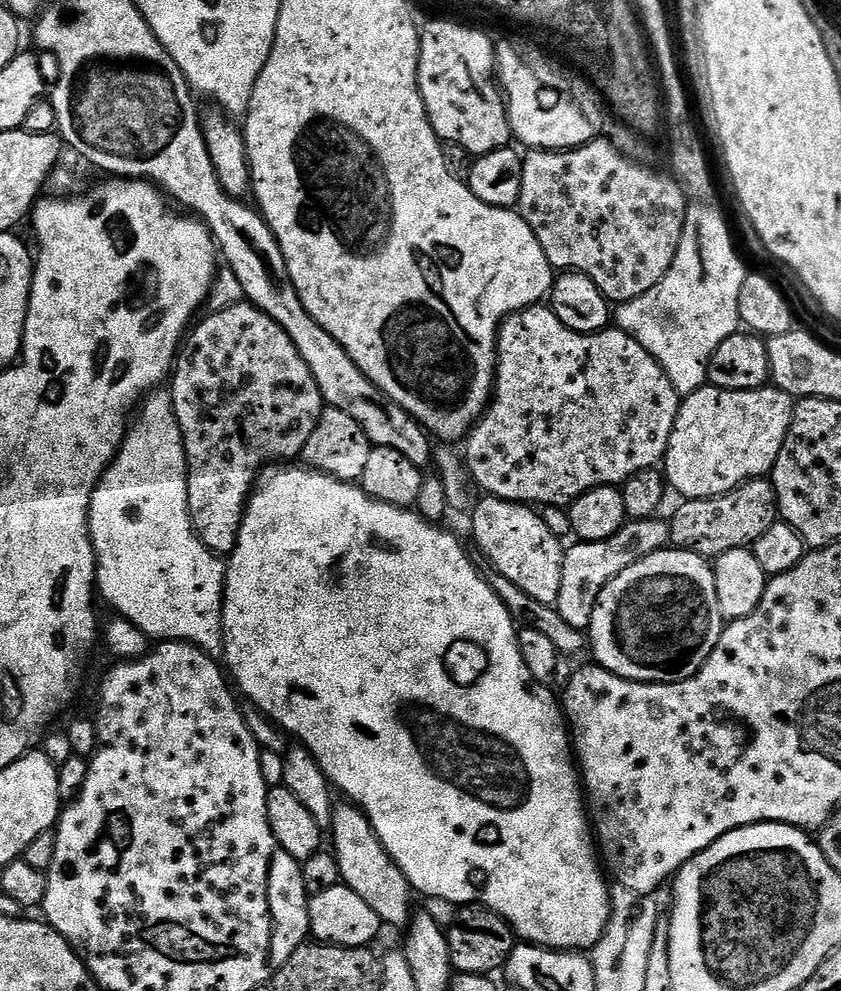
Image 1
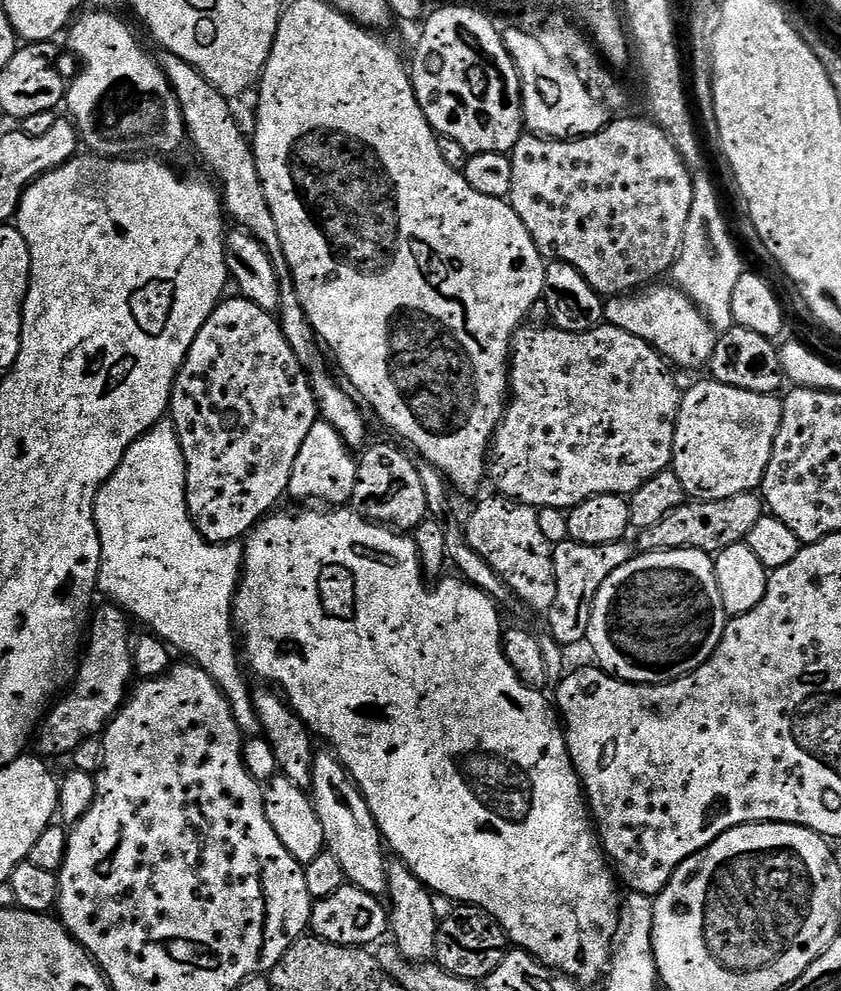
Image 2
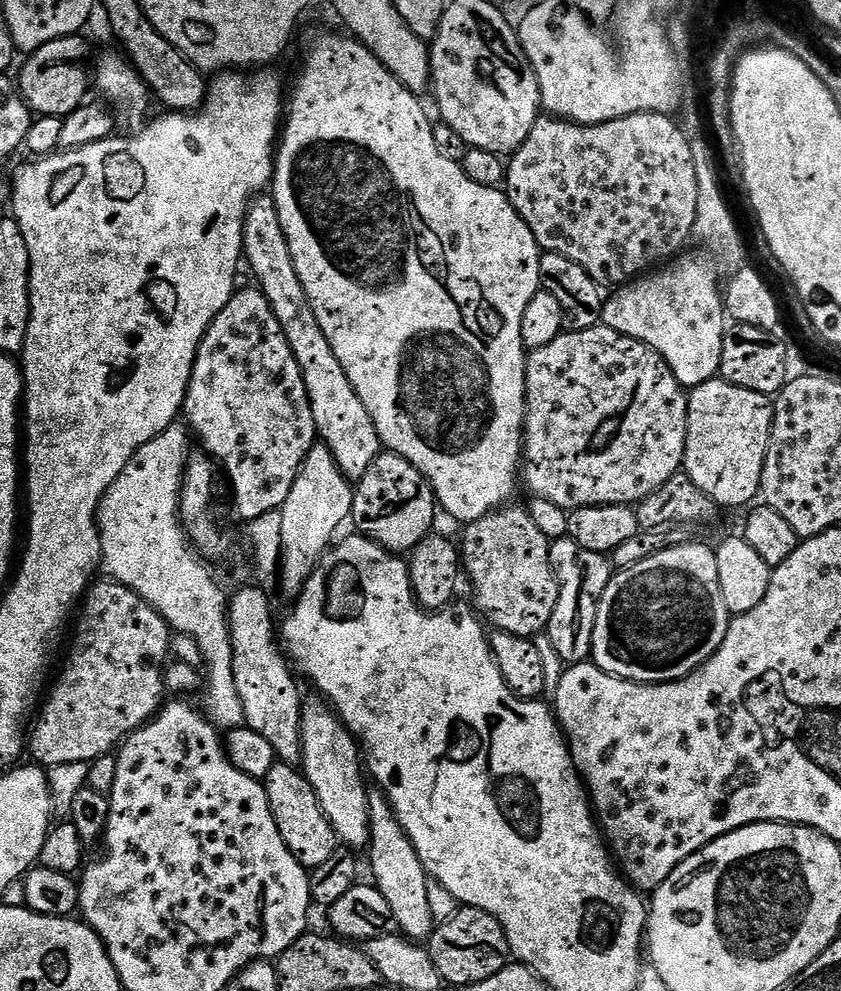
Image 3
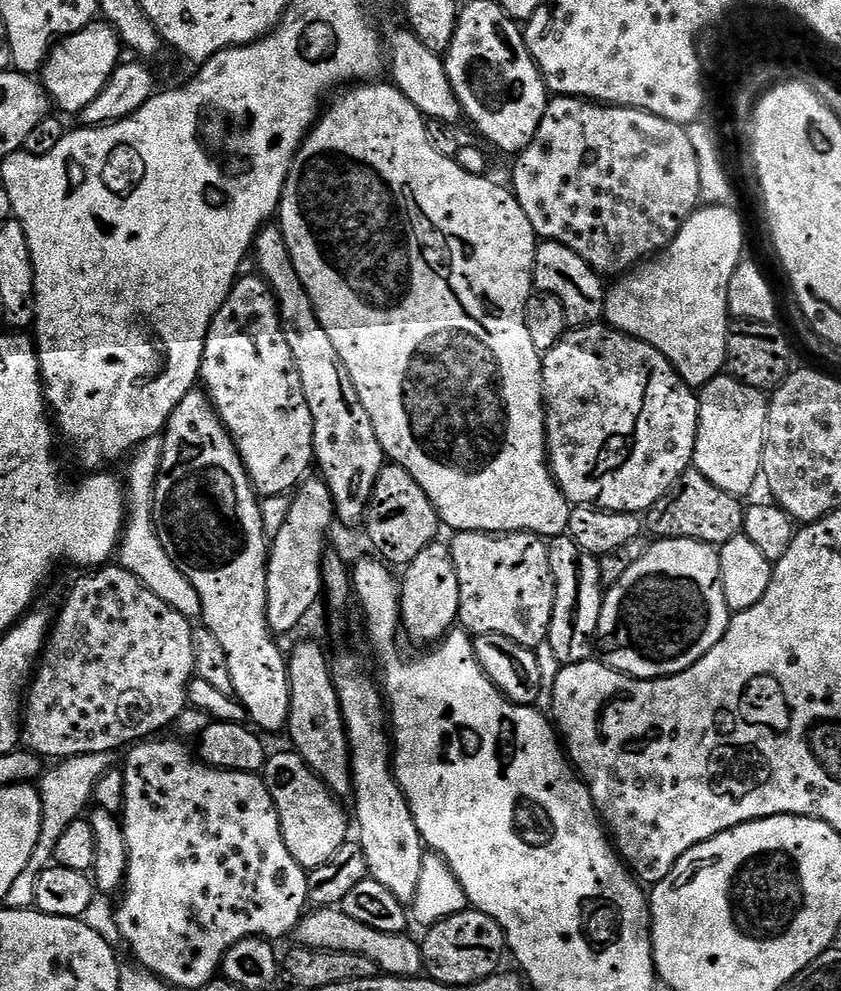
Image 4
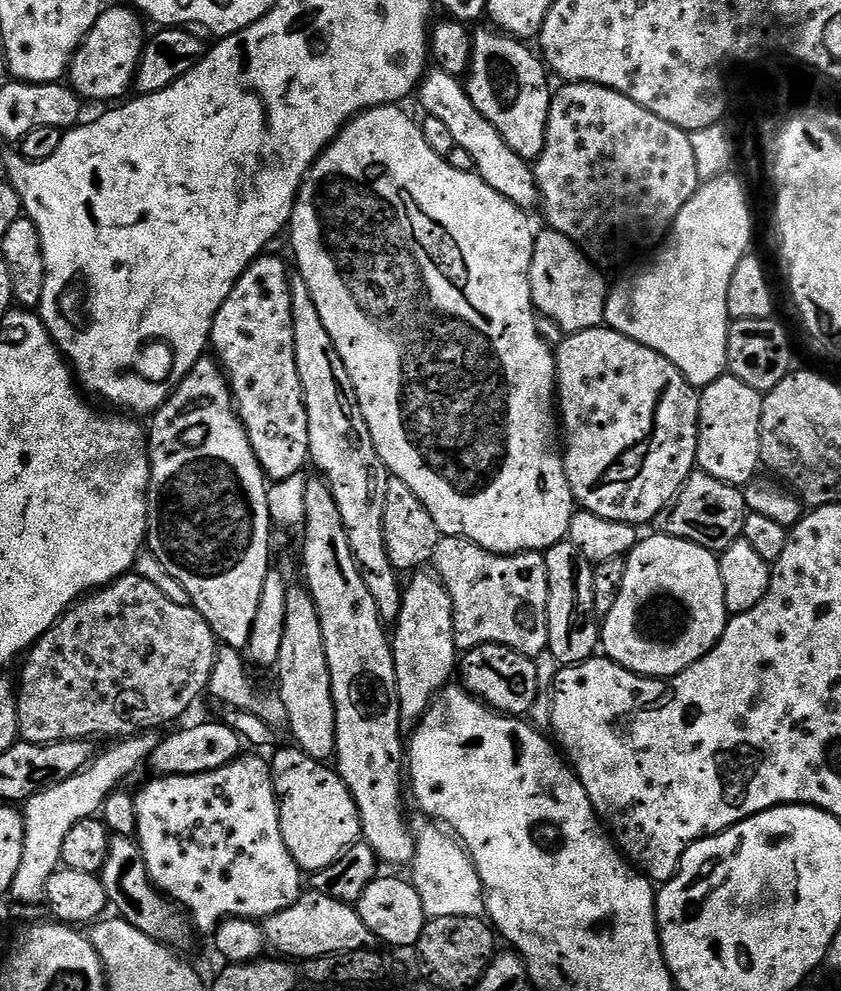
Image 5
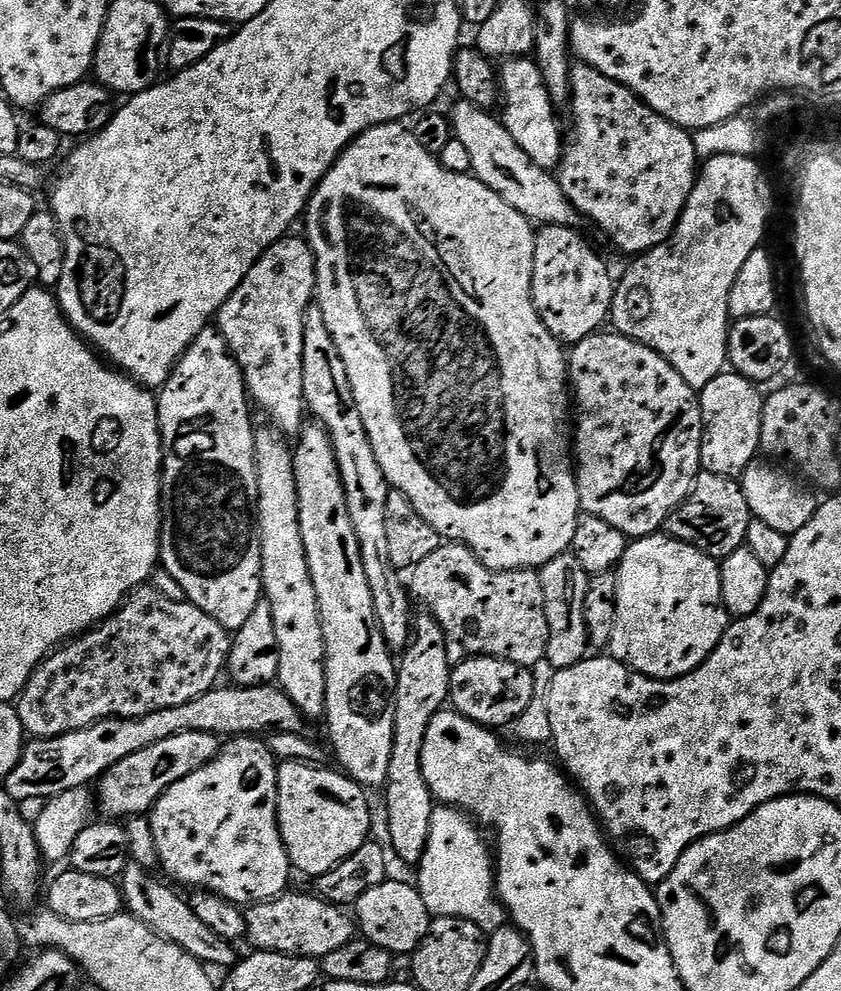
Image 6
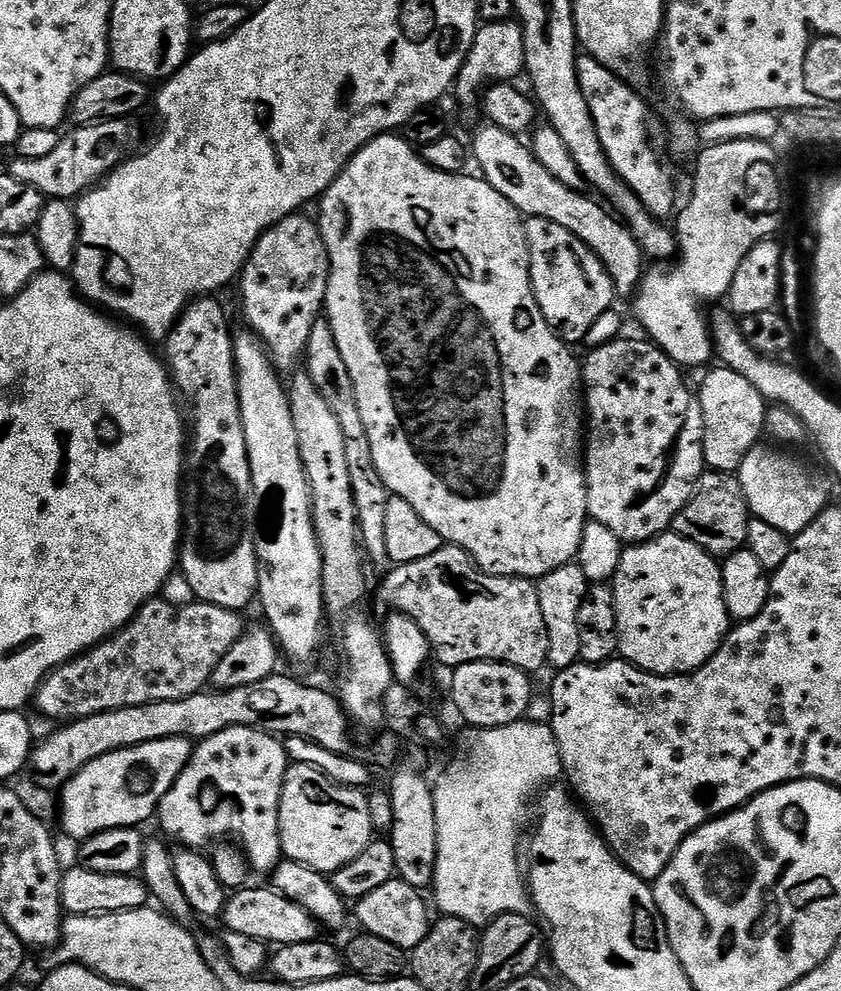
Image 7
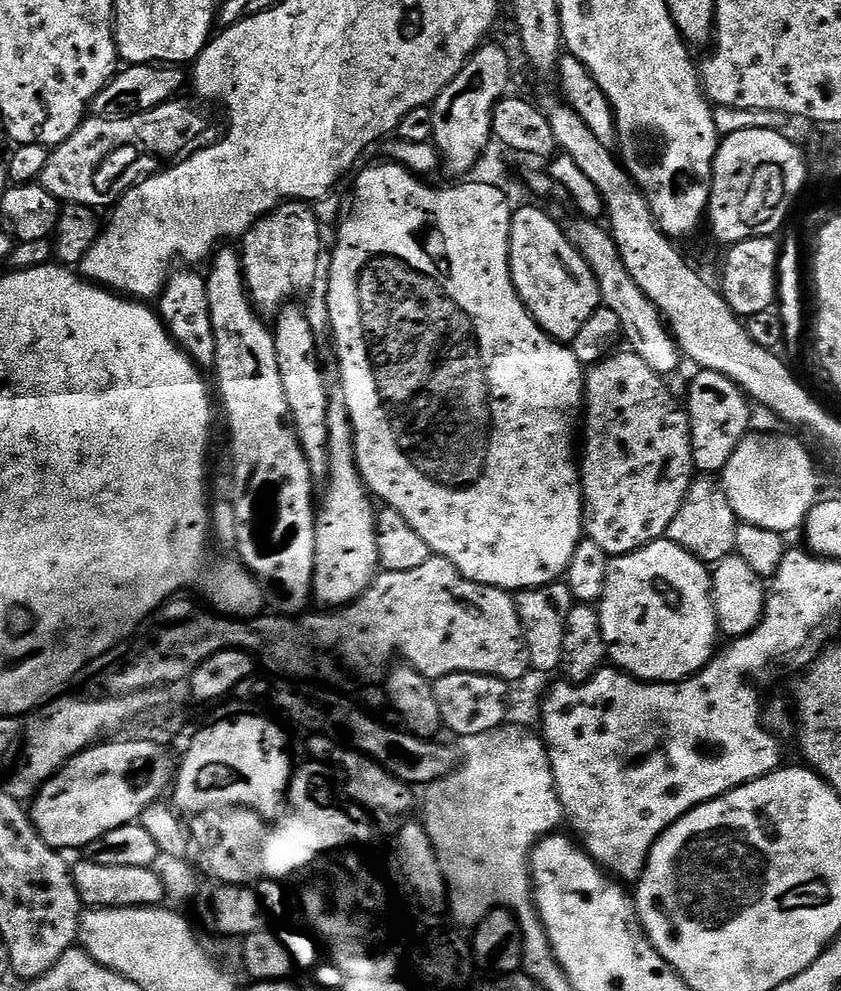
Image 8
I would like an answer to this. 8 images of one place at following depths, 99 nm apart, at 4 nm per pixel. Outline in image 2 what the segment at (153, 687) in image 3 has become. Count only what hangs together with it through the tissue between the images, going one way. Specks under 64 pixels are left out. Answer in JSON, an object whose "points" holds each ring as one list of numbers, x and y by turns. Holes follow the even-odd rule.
{"points":[[104,602,98,608,90,616,86,647,76,669,76,679,72,681,66,695,55,701,38,729,39,751,45,757,67,757,82,741,99,737,108,723,120,713,130,695,130,685,134,680,134,635,128,625,130,617,123,608,112,602]]}

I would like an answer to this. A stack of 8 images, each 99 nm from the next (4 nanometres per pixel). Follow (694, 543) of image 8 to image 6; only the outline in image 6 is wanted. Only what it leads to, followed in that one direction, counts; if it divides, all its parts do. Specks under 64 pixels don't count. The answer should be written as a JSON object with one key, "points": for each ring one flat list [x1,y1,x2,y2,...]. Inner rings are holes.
{"points":[[701,470,696,476,696,481,692,483,692,488,688,491,688,497,668,516,666,532,674,539,702,550,702,554,711,556,713,560,723,562,727,556,734,554,734,550,745,547,746,530,753,519,752,511,746,502,746,494,739,479,722,474,710,474]]}

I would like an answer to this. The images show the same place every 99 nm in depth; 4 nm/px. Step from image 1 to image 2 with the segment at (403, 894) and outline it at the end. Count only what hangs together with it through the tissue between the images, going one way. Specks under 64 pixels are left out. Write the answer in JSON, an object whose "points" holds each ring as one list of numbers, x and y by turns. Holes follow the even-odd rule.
{"points":[[331,750,317,751,312,796,316,813,322,822,327,851,332,852,338,862,342,862,345,881,371,896,383,897,389,891,389,853,362,790,352,781,347,766]]}

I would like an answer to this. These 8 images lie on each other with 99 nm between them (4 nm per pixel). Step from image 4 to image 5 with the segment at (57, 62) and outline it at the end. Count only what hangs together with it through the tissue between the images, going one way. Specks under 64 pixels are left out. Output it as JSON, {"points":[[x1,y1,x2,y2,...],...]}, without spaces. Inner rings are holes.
{"points":[[128,6,125,8,105,7,101,11,90,34,86,34,86,38,80,43,80,48,74,54,72,65,66,73,71,88,81,98,85,101,112,100,108,102,116,102,129,95,128,88,130,92,136,78,136,67,140,65,140,55,144,53,146,43,143,23,145,24,145,21,141,13]]}

